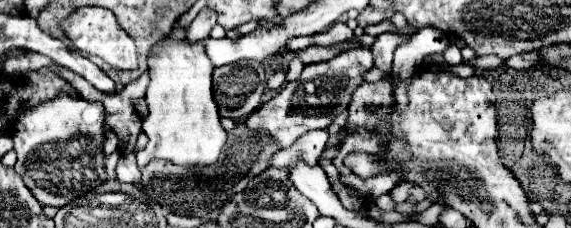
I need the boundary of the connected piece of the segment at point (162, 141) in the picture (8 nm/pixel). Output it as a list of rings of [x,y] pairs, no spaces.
[[[160,41],[156,47],[156,53],[148,53],[150,85],[144,99],[150,113],[142,123],[150,141],[144,151],[136,153],[138,167],[144,168],[153,159],[166,159],[176,165],[212,165],[226,145],[226,131],[220,125],[218,105],[212,97],[214,65],[202,43]]]

